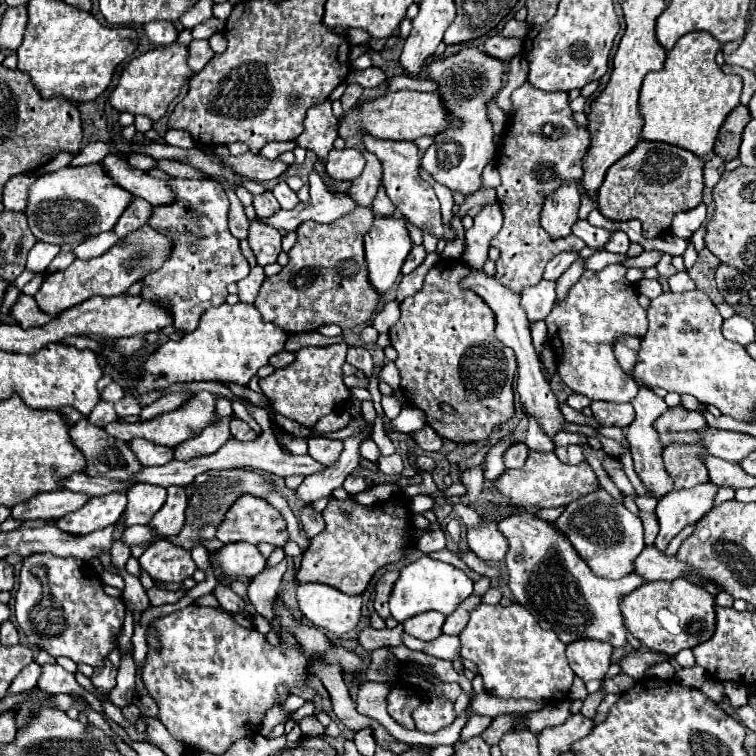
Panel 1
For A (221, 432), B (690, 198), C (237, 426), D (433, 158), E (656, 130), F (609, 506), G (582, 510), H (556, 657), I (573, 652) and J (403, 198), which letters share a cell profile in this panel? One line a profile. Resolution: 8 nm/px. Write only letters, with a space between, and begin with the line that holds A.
A
B
C
D
E
F G
H
I
J

